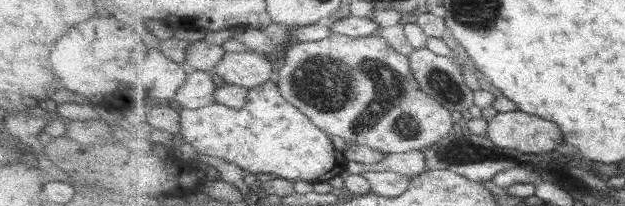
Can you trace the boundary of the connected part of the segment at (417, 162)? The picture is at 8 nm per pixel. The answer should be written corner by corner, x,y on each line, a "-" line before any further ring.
412,150
404,153
388,154
385,160
376,164
362,164
349,161
346,170
341,174
342,178
348,178
352,174
364,174
366,171
384,172
390,171
406,176
416,177
427,168
427,158
424,150

